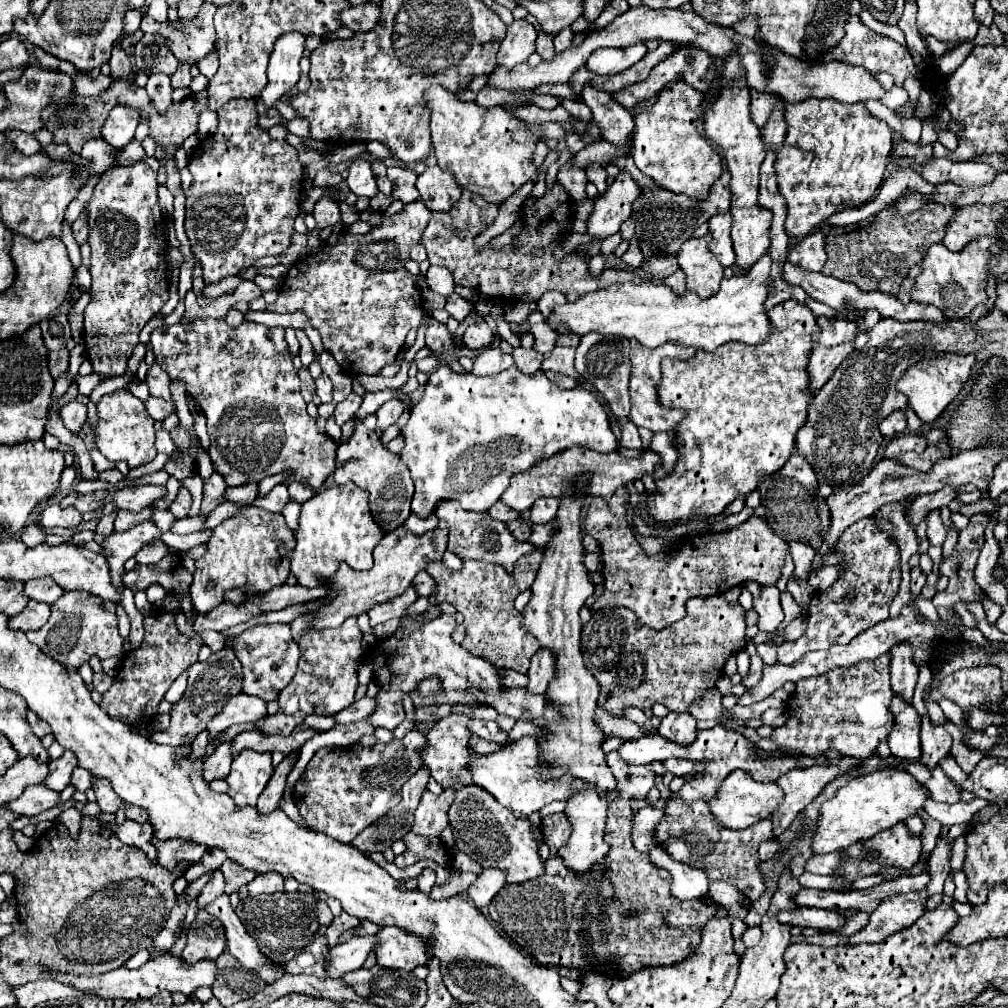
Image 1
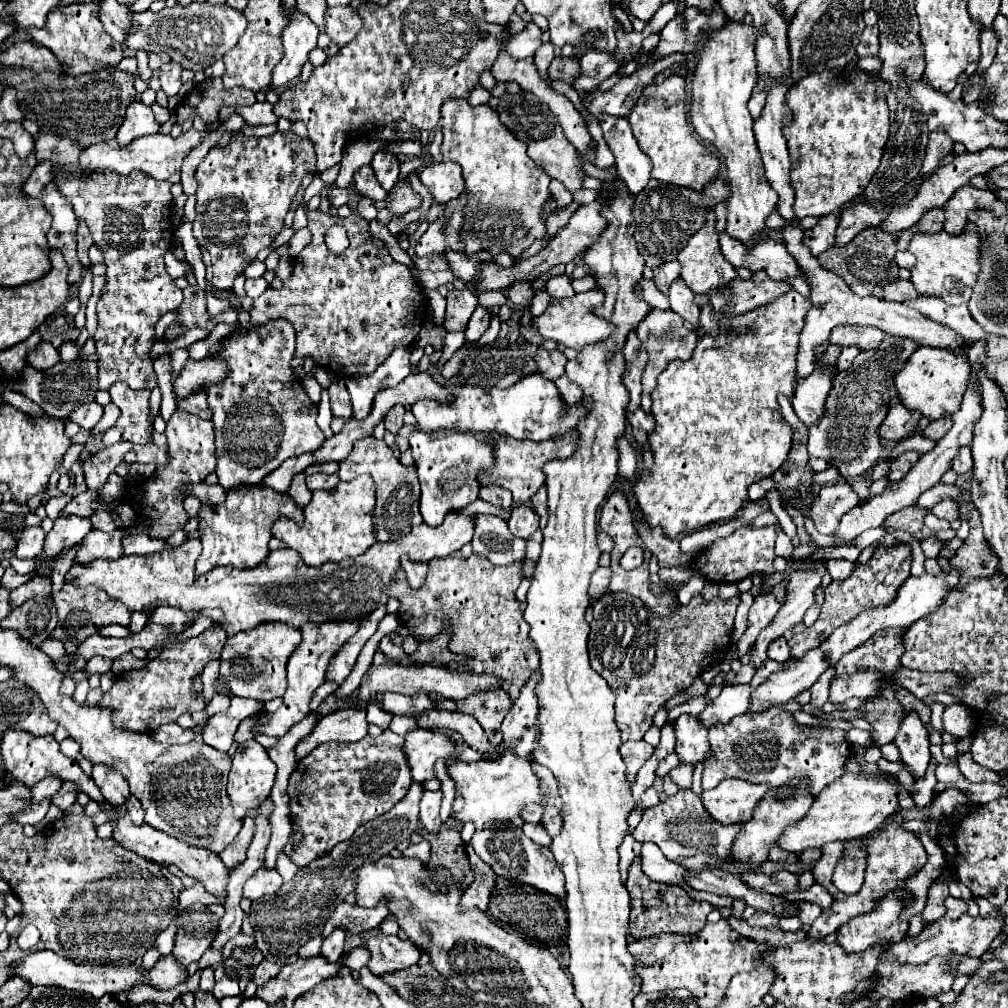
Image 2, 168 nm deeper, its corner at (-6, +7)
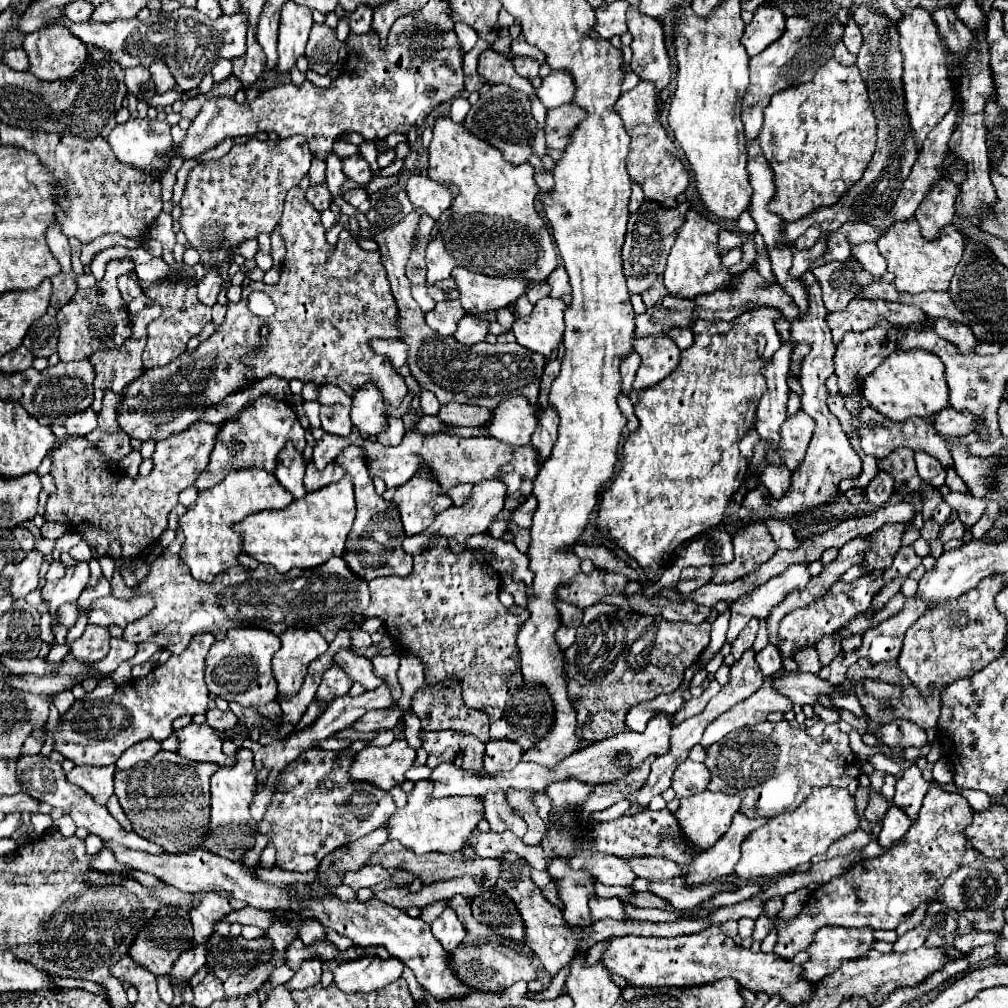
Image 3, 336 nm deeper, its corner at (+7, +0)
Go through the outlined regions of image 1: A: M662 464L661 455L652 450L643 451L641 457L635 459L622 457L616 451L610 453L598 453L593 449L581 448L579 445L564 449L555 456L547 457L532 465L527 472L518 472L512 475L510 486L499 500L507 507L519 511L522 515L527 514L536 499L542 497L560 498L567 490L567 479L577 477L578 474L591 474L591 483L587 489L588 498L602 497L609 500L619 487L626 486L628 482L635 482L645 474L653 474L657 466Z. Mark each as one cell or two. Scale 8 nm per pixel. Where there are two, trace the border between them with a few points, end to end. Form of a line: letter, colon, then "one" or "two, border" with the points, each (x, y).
A: one

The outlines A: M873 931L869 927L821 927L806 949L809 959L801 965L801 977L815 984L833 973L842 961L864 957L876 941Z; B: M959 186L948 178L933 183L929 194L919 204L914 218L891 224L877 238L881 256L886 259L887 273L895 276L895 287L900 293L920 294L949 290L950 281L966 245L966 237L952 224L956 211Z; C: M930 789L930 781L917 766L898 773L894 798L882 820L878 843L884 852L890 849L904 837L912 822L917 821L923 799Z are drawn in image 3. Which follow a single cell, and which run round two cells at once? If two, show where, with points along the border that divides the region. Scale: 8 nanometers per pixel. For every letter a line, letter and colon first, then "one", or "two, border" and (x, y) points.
A: one
B: two, border (914, 218), (920, 233), (929, 240), (935, 237), (948, 223), (951, 224)
C: two, border (890, 803), (895, 804), (911, 822)

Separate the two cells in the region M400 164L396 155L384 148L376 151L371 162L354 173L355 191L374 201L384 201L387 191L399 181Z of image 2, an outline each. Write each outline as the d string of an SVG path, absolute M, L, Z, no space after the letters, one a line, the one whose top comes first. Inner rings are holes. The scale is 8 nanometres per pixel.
M381 149L373 154L371 162L374 169L375 178L378 180L382 189L390 191L398 183L398 174L400 174L400 164L396 155Z
M370 163L358 168L354 173L353 183L355 191L361 196L374 201L384 201L387 197L387 190L382 189L382 186L379 185Z

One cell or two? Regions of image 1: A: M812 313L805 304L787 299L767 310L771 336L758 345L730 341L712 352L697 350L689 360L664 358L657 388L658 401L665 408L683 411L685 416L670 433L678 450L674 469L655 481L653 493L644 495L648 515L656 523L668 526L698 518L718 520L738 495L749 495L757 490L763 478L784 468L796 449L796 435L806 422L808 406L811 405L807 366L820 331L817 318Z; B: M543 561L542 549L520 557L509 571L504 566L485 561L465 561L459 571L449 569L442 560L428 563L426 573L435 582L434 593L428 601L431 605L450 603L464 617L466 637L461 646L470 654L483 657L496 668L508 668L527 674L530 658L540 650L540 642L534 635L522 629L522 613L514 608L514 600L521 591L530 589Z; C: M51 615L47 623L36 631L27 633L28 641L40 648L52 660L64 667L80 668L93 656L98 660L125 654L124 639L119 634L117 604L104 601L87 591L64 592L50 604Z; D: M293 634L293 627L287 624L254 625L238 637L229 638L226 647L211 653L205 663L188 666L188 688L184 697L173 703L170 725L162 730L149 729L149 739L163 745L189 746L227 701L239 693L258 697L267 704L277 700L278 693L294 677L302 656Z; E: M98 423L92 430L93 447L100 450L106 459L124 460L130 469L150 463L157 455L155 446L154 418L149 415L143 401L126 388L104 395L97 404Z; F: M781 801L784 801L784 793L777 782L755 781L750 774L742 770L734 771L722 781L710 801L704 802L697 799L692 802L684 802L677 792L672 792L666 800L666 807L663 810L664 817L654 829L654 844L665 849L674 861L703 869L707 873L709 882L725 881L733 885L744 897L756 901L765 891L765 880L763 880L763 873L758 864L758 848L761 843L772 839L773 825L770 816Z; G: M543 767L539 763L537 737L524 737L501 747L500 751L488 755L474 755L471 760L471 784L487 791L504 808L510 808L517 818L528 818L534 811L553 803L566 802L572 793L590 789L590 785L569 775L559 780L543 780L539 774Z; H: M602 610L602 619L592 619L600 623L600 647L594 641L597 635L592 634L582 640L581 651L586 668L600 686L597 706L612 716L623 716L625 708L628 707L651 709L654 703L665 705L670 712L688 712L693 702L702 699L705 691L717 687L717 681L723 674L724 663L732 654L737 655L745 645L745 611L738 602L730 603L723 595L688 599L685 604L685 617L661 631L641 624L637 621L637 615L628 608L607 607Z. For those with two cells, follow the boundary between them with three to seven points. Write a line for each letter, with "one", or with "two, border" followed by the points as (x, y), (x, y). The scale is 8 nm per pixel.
A: one
B: one
C: one
D: two, border (226, 647), (232, 650), (240, 664), (241, 692)
E: one
F: two, border (707, 802), (712, 817), (719, 824), (729, 828), (745, 828), (769, 818)
G: one
H: one

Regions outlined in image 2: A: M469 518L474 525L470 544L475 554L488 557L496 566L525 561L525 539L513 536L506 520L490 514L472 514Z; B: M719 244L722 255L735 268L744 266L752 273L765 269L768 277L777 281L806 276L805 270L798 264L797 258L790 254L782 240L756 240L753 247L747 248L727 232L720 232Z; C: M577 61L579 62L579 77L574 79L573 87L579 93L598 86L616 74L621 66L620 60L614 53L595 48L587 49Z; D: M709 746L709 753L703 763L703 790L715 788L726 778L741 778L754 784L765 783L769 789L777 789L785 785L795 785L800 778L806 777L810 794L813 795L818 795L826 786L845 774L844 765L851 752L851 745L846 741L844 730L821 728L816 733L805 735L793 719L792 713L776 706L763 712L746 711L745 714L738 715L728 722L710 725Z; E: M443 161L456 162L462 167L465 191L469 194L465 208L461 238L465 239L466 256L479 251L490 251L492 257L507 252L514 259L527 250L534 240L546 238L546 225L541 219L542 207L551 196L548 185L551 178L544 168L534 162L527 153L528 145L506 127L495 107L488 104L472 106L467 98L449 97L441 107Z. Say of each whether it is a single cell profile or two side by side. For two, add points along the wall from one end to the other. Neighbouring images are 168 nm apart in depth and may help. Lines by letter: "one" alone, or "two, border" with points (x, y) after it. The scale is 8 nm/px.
A: one
B: one
C: one
D: one
E: one

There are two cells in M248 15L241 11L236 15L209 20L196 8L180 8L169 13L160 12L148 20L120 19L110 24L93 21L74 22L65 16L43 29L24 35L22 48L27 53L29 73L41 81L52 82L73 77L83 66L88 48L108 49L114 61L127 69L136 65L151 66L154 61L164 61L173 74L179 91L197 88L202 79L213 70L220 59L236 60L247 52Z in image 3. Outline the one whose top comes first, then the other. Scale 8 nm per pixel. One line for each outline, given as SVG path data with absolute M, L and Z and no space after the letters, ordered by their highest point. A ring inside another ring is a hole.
M180 8L169 13L160 12L148 20L139 20L135 16L132 19L112 21L110 24L99 24L90 20L74 22L61 16L55 19L54 24L64 25L87 48L93 46L108 49L123 70L164 61L169 66L179 91L187 92L197 88L220 59L232 61L245 55L249 21L244 11L231 16L223 14L219 19L209 20L196 8Z
M54 23L24 35L22 46L29 61L28 72L37 79L47 82L73 77L76 71L83 66L88 55L88 48L83 41L73 36L67 28L64 28L64 25Z

